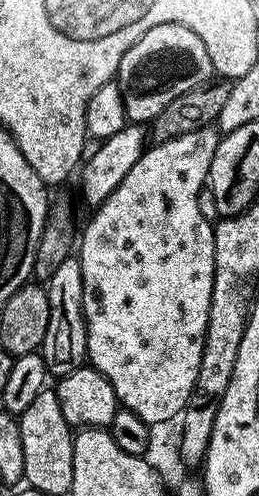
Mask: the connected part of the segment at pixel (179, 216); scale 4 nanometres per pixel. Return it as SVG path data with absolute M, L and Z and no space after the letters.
M204 126L201 130L187 132L187 136L172 138L166 142L150 145L141 155L141 159L129 169L127 176L107 196L107 200L92 211L93 219L85 226L85 235L81 238L81 271L83 272L83 312L85 313L85 327L87 328L87 362L103 372L115 388L118 403L124 409L135 412L142 420L150 424L169 422L178 417L187 404L187 396L191 396L191 388L195 388L195 376L199 376L199 360L203 356L203 340L207 332L207 320L211 308L211 292L213 291L213 277L215 276L215 236L214 223L204 218L199 212L200 190L207 186L211 160L215 156L215 148L219 141L219 134L213 126Z

